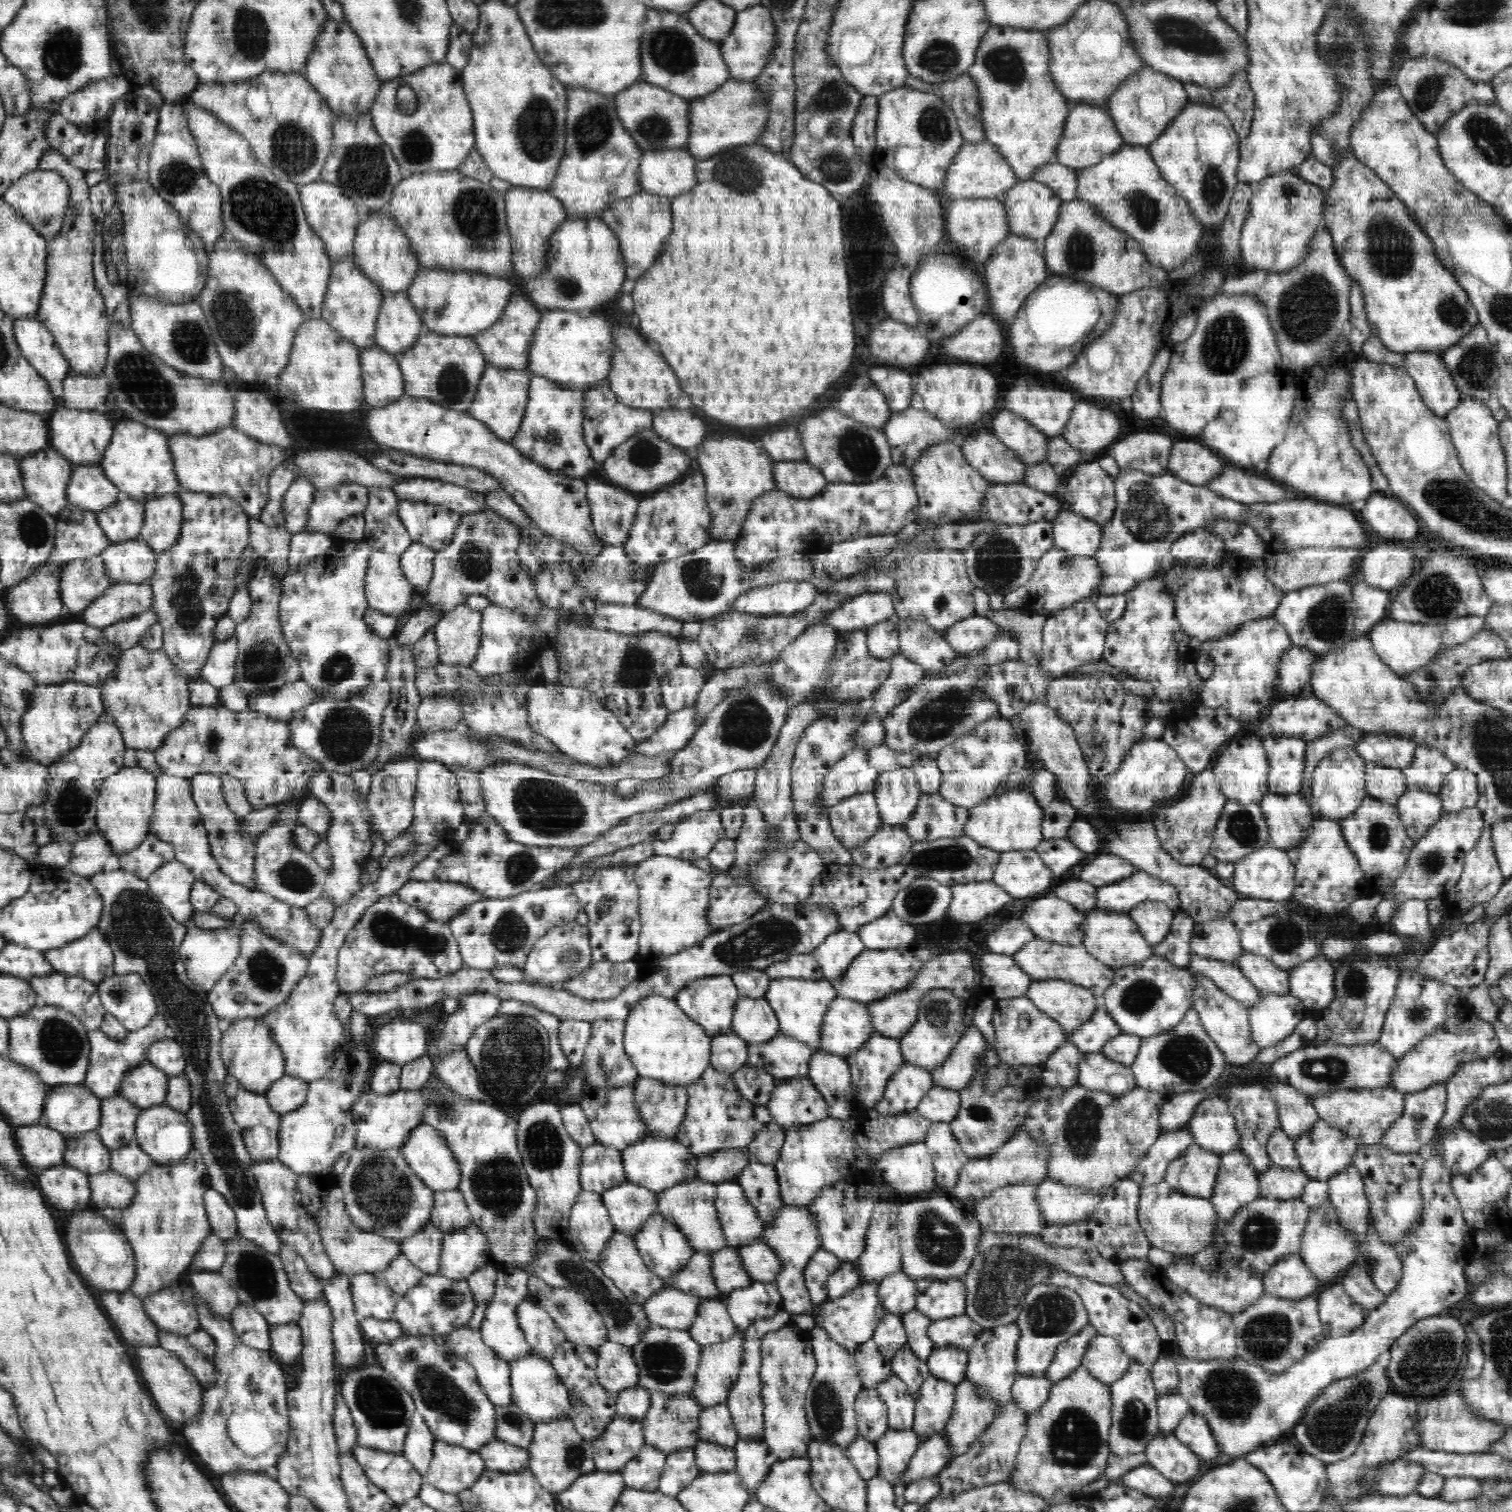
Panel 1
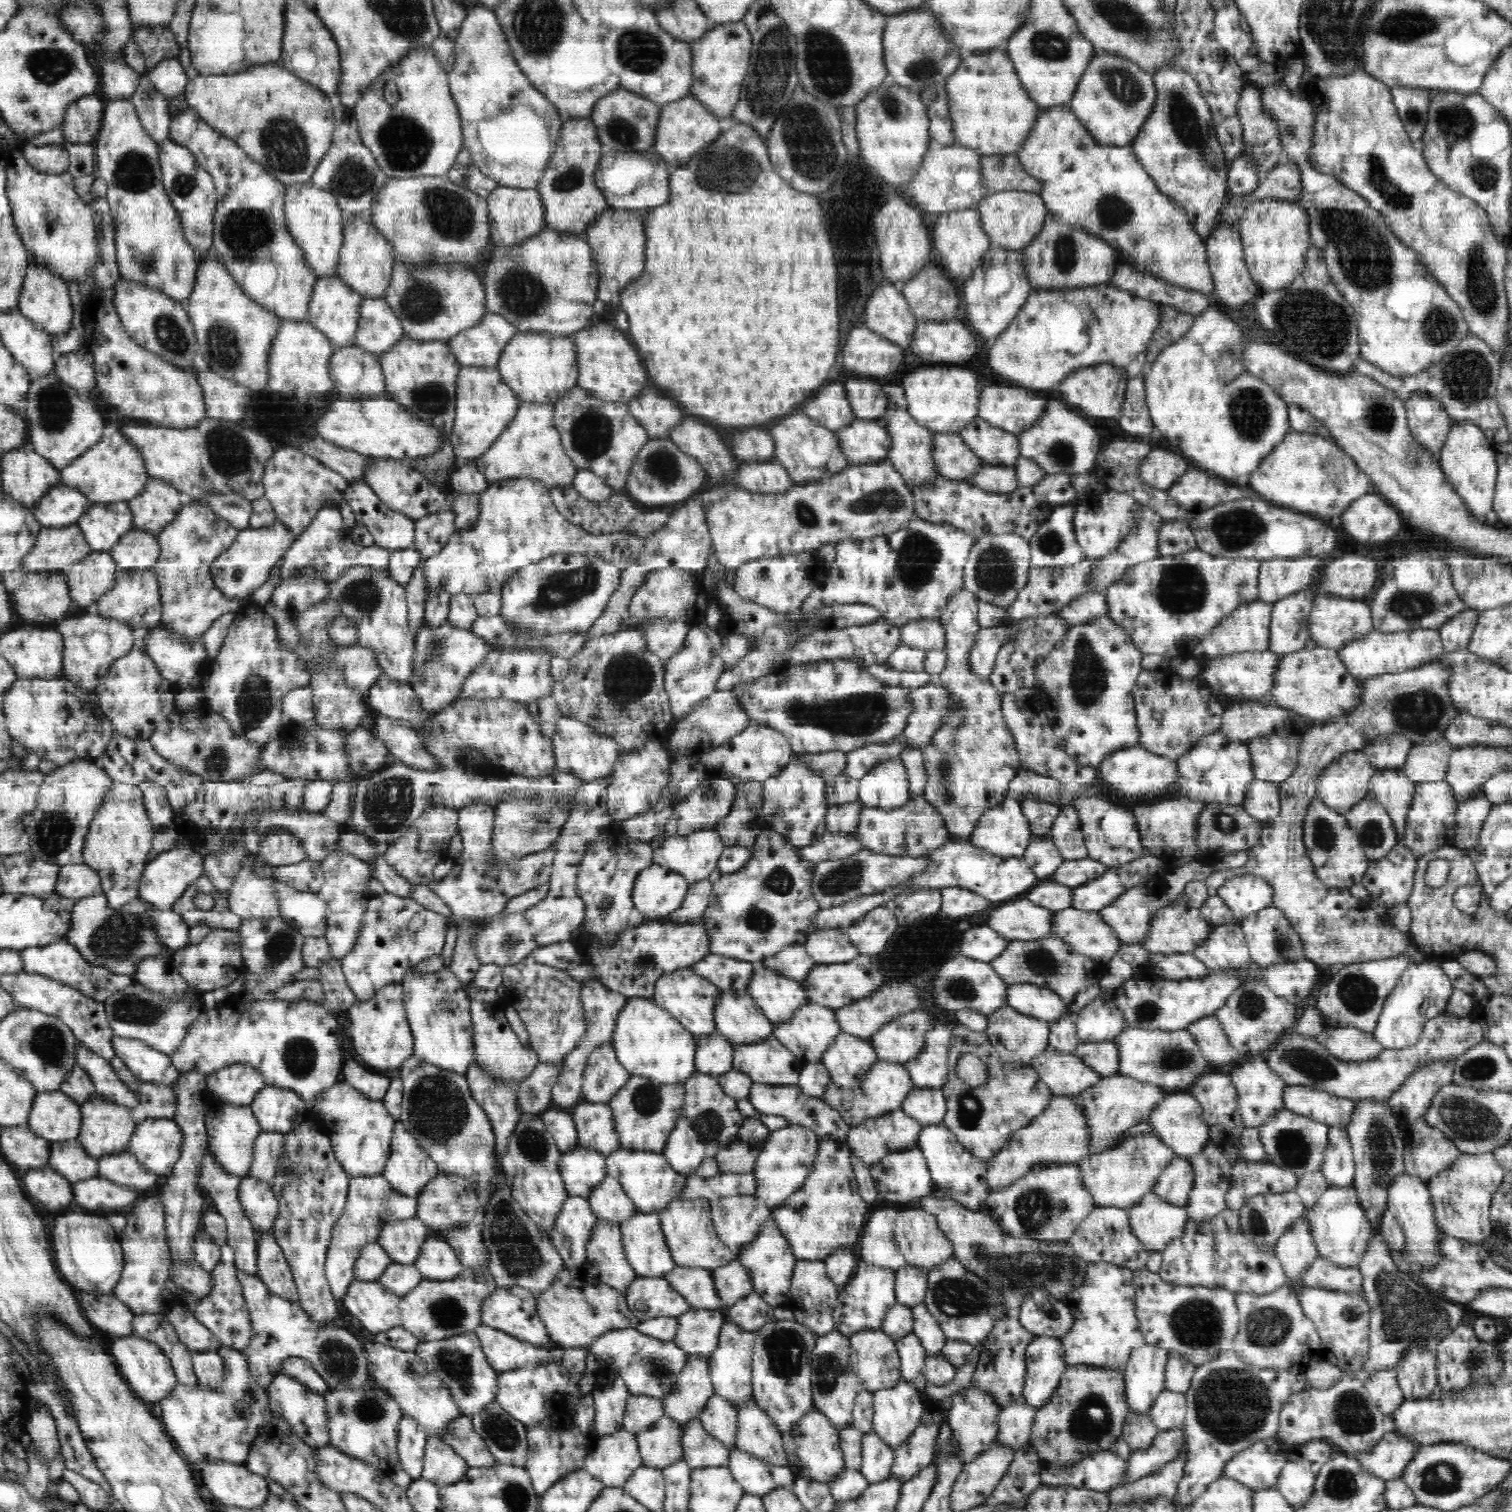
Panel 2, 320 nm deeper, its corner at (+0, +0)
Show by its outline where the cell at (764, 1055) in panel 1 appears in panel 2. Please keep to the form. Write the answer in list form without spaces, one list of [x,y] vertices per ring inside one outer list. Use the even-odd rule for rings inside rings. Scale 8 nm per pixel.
[[[774,1035],[759,1043],[736,1046],[733,1059],[733,1070],[748,1075],[754,1083],[766,1085],[797,1085],[800,1072],[807,1064],[802,1058],[794,1056],[793,1052],[786,1049]]]

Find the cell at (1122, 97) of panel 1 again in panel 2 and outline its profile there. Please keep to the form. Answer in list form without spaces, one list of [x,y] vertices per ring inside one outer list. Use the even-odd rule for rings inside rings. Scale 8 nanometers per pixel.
[[[1095,54],[1086,74],[1075,88],[1068,107],[1100,145],[1124,146],[1131,143],[1156,104],[1152,72],[1144,71],[1134,62],[1112,55]]]

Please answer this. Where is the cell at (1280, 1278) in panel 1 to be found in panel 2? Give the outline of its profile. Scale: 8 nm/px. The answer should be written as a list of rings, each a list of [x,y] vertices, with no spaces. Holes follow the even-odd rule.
[[[1306,1214],[1280,1236],[1273,1248],[1281,1262],[1288,1284],[1296,1284],[1300,1276],[1319,1257]]]

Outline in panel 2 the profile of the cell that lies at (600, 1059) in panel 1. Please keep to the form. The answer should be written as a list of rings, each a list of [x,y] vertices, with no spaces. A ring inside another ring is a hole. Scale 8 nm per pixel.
[[[612,1041],[590,1052],[581,1088],[583,1101],[607,1103],[631,1078],[618,1061]]]

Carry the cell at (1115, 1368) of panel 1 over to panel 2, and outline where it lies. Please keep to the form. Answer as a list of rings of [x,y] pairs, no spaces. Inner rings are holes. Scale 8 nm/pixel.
[[[1096,1263],[1087,1266],[1085,1275],[1084,1284],[1074,1288],[1064,1299],[1061,1299],[1070,1307],[1073,1316],[1073,1325],[1070,1330],[1063,1337],[1059,1337],[1062,1345],[1063,1361],[1070,1366],[1084,1364],[1106,1367],[1124,1373],[1132,1351],[1147,1343],[1135,1313],[1137,1286],[1134,1285],[1133,1271],[1115,1264]]]

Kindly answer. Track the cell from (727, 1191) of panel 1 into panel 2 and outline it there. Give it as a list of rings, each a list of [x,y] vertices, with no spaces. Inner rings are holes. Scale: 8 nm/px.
[[[755,1195],[727,1196],[711,1203],[711,1217],[719,1239],[736,1256],[764,1228],[771,1209]]]

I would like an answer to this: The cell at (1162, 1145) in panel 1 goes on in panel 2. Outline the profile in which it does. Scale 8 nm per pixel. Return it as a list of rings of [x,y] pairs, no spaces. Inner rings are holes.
[[[1154,1132],[1124,1138],[1117,1146],[1103,1153],[1090,1153],[1077,1162],[1082,1171],[1082,1183],[1094,1197],[1096,1206],[1133,1207],[1157,1183],[1161,1172],[1176,1156]]]

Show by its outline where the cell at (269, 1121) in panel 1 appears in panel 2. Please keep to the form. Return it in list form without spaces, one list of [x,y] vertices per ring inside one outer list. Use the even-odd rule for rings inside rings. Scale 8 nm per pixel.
[[[218,1101],[214,1104],[213,1115],[205,1119],[207,1128],[207,1150],[214,1160],[230,1174],[244,1177],[254,1158],[254,1140],[262,1133],[258,1119],[250,1106],[238,1106]]]

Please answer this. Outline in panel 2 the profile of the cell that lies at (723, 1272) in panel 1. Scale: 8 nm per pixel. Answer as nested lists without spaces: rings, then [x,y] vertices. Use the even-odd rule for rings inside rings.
[[[675,1266],[663,1278],[691,1304],[692,1309],[721,1310],[712,1270]]]

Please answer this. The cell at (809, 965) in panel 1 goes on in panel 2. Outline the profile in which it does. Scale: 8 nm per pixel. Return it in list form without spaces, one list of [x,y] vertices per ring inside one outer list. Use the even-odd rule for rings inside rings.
[[[803,944],[786,946],[774,956],[764,959],[762,963],[782,976],[797,981],[804,980],[812,968],[817,965]]]

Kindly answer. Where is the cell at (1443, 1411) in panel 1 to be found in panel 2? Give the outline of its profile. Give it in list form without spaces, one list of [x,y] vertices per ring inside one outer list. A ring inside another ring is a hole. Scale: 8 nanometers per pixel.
[[[1388,1427],[1374,1448],[1356,1453],[1353,1457],[1370,1475],[1390,1481],[1402,1476],[1402,1471],[1421,1446]]]

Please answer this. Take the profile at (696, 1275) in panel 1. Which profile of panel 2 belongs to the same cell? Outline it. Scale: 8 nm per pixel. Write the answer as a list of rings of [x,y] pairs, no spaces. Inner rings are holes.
[[[638,1277],[629,1285],[625,1299],[640,1323],[656,1316],[677,1317],[692,1309],[669,1284],[663,1277]]]

